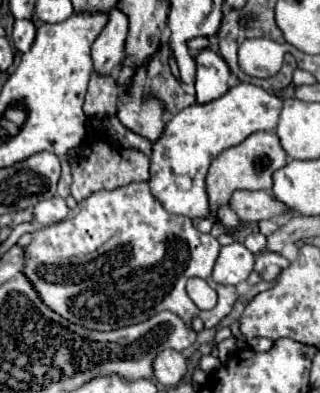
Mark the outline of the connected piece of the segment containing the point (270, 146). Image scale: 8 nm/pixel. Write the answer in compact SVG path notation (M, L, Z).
M274 131L268 133L252 133L246 141L242 141L236 147L226 149L220 153L208 171L206 177L206 193L208 193L208 203L210 203L210 215L202 219L194 219L194 225L202 233L210 233L212 225L218 223L218 209L224 205L230 205L230 197L234 191L246 189L246 191L258 191L258 189L272 189L272 175L276 169L282 169L288 161L288 155L280 147L280 141Z

